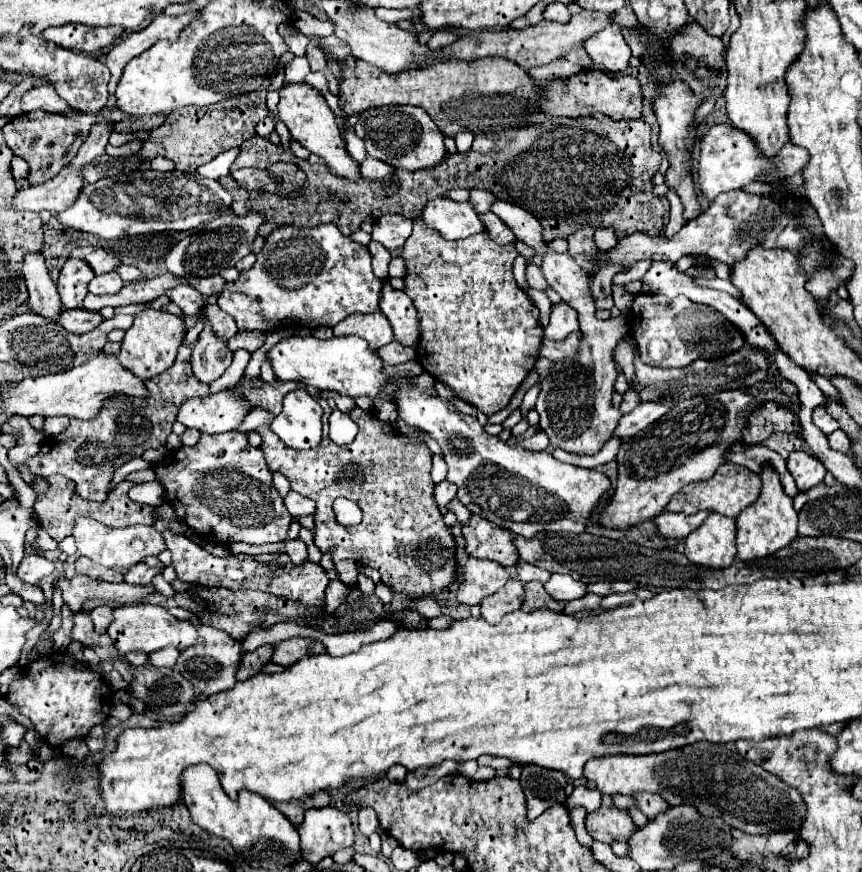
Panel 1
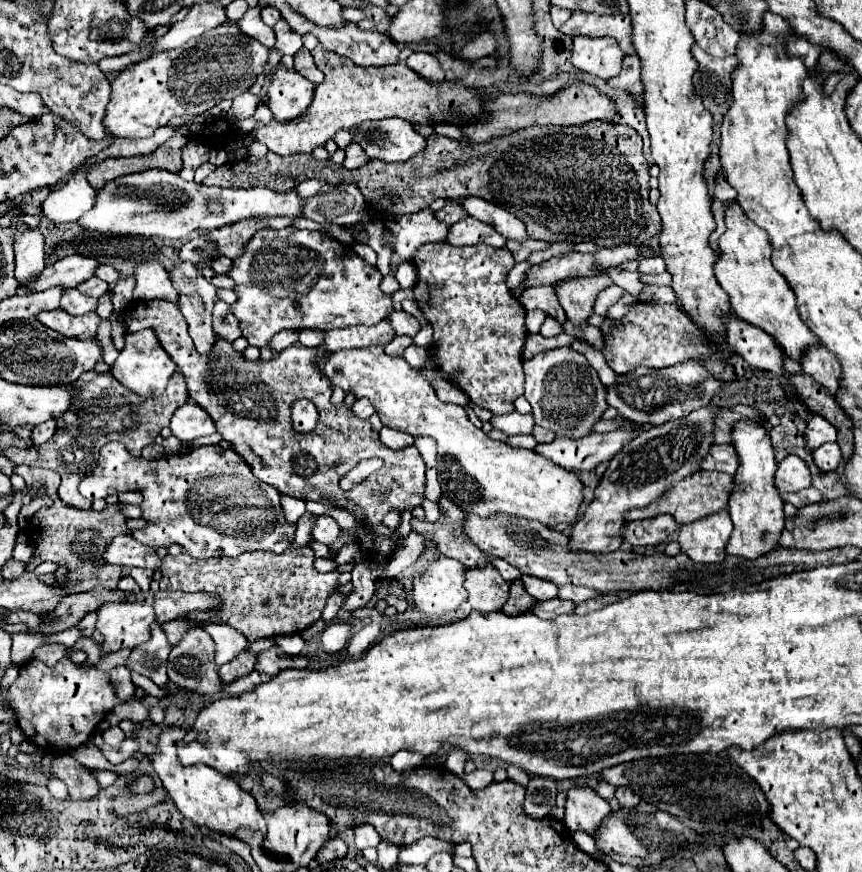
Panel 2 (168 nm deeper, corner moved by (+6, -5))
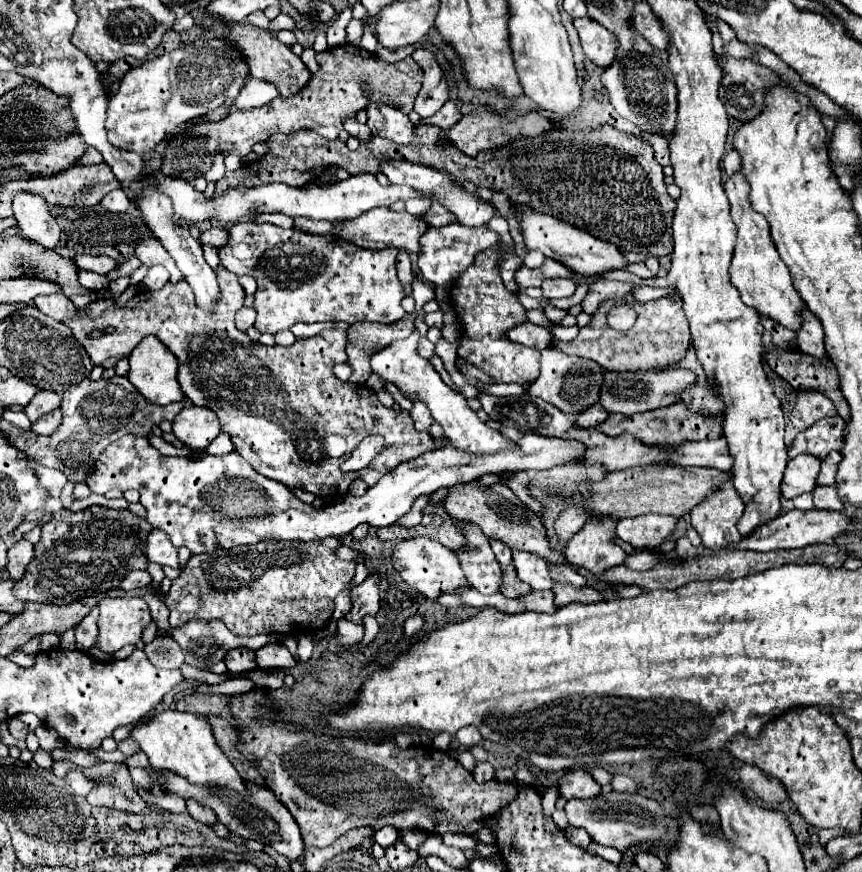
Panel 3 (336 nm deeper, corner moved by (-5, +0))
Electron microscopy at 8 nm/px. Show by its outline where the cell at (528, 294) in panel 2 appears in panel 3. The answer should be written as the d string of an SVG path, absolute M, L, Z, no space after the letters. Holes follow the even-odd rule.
M547 279L541 285L543 295L547 299L563 299L563 297L571 297L575 293L575 281L571 279Z

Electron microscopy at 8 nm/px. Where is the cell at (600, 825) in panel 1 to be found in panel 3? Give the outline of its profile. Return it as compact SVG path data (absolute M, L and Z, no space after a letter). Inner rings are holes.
M585 769L569 771L563 775L559 779L559 791L565 799L593 799L601 793L597 781Z

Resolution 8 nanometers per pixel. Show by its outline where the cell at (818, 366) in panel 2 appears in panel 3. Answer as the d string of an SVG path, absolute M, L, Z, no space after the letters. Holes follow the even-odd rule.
M807 309L803 311L803 327L797 333L797 347L811 357L817 357L817 359L827 357L823 327L819 325L819 319Z

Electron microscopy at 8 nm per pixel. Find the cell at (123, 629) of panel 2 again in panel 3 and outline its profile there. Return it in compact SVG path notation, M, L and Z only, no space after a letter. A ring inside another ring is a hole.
M103 597L99 601L97 645L107 653L115 653L125 645L135 645L149 623L151 613L143 599Z

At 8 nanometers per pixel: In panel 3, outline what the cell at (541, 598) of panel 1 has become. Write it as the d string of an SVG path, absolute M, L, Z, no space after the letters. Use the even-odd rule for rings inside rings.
M503 567L503 589L501 593L505 597L523 597L527 593L531 593L531 587L523 581L519 581L517 571L513 567Z

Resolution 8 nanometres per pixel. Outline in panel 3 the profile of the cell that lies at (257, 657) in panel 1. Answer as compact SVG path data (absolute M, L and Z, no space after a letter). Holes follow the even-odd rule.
M245 647L231 649L231 653L227 653L227 657L225 657L225 663L227 663L229 673L233 673L233 675L239 675L239 673L245 673L245 671L253 671L253 669L257 669L255 651L245 649Z

